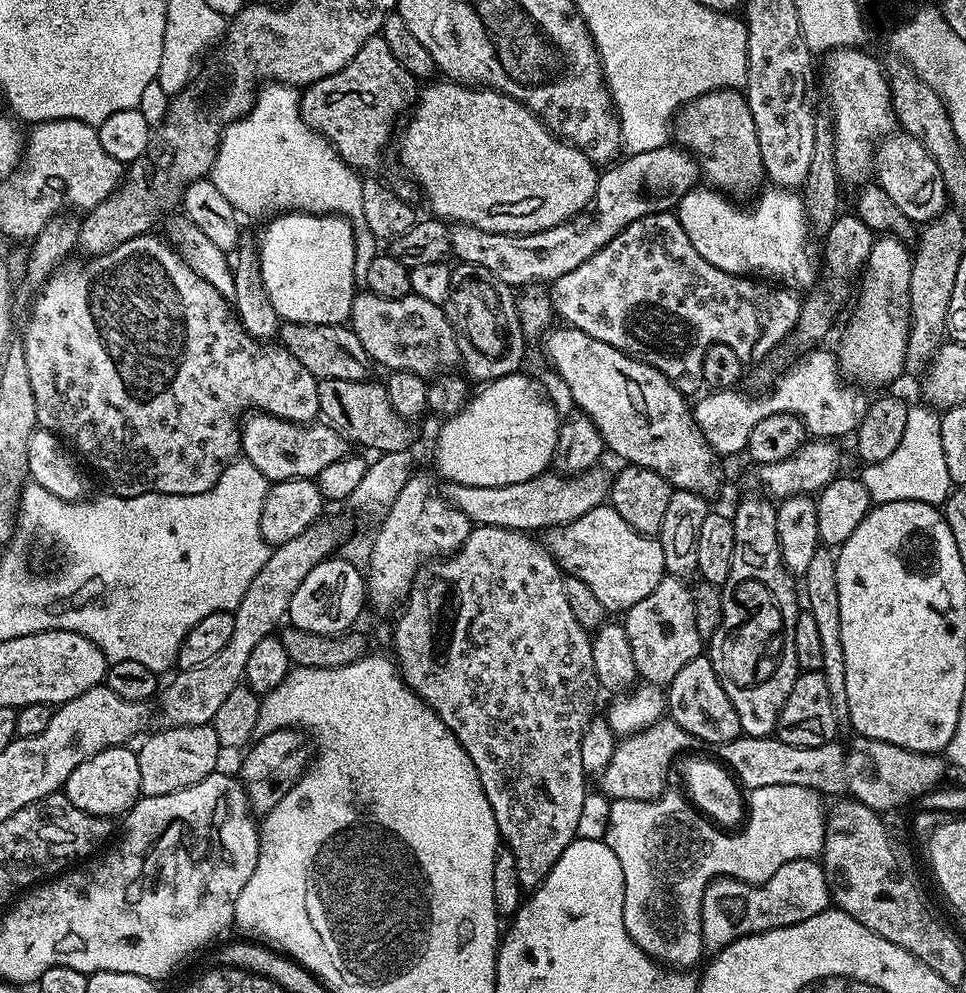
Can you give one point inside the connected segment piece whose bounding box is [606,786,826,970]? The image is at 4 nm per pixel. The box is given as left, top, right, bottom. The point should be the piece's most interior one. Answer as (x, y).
(669, 851)

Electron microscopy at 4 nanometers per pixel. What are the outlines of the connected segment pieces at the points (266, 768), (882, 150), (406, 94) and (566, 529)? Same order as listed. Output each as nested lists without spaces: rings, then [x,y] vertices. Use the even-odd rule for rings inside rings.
[[[279,728],[263,733],[243,753],[244,761],[240,764],[238,779],[248,795],[248,803],[256,814],[266,814],[291,788],[300,781],[314,756],[314,744],[309,733],[298,728]]]
[[[900,130],[895,134],[889,134],[879,141],[874,153],[874,180],[886,194],[890,194],[890,202],[906,214],[913,225],[923,226],[945,211],[949,203],[948,191],[944,189],[942,174],[930,158],[926,146],[918,142],[918,138],[908,135]]]
[[[377,34],[364,43],[358,50],[358,54],[354,54],[354,58],[342,70],[309,84],[303,89],[300,97],[301,118],[314,131],[329,140],[334,150],[349,167],[363,170],[362,168],[366,167],[387,146],[396,119],[400,115],[403,117],[413,107],[417,95],[417,77],[412,76],[410,70],[406,70],[406,66],[402,66],[402,62],[394,58],[394,54],[390,54],[390,46],[386,46],[383,38]]]
[[[611,503],[599,504],[594,510],[582,514],[572,524],[562,524],[551,533],[552,536],[546,540],[546,547],[552,553],[560,571],[571,574],[588,583],[590,589],[594,590],[595,597],[609,613],[623,614],[633,608],[642,598],[648,594],[665,578],[664,559],[662,558],[662,546],[656,536],[644,536],[618,510],[614,510]]]

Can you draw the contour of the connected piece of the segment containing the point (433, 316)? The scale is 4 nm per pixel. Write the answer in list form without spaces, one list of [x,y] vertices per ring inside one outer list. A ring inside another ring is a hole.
[[[367,290],[357,291],[352,299],[351,330],[362,342],[372,362],[393,372],[413,372],[415,376],[435,378],[453,371],[460,364],[456,332],[449,313],[426,298],[411,294],[391,300]]]

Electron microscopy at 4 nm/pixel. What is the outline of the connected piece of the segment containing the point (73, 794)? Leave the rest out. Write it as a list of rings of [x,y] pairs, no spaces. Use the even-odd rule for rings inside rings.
[[[128,746],[107,748],[94,754],[94,758],[86,758],[86,762],[82,762],[82,766],[75,768],[70,778],[66,778],[63,795],[71,804],[78,806],[78,810],[91,816],[123,817],[141,797],[138,758],[136,752],[130,749]]]

